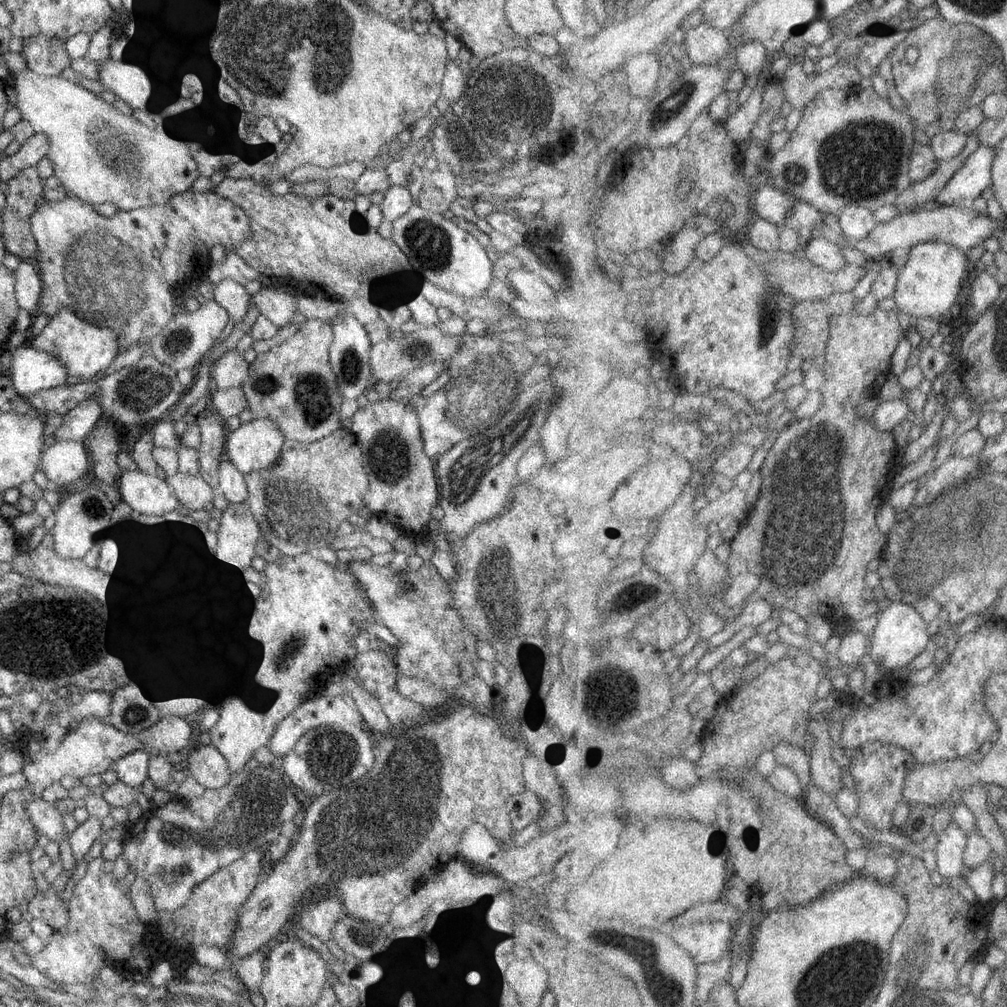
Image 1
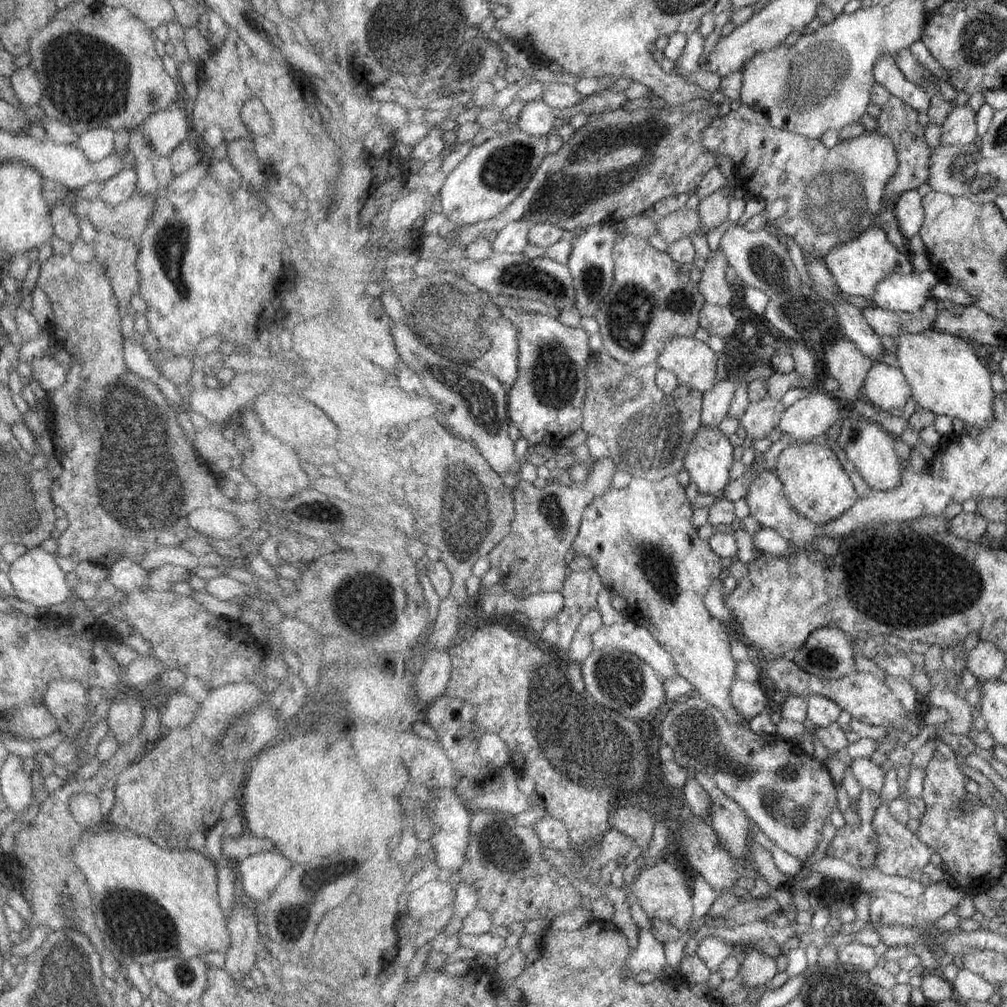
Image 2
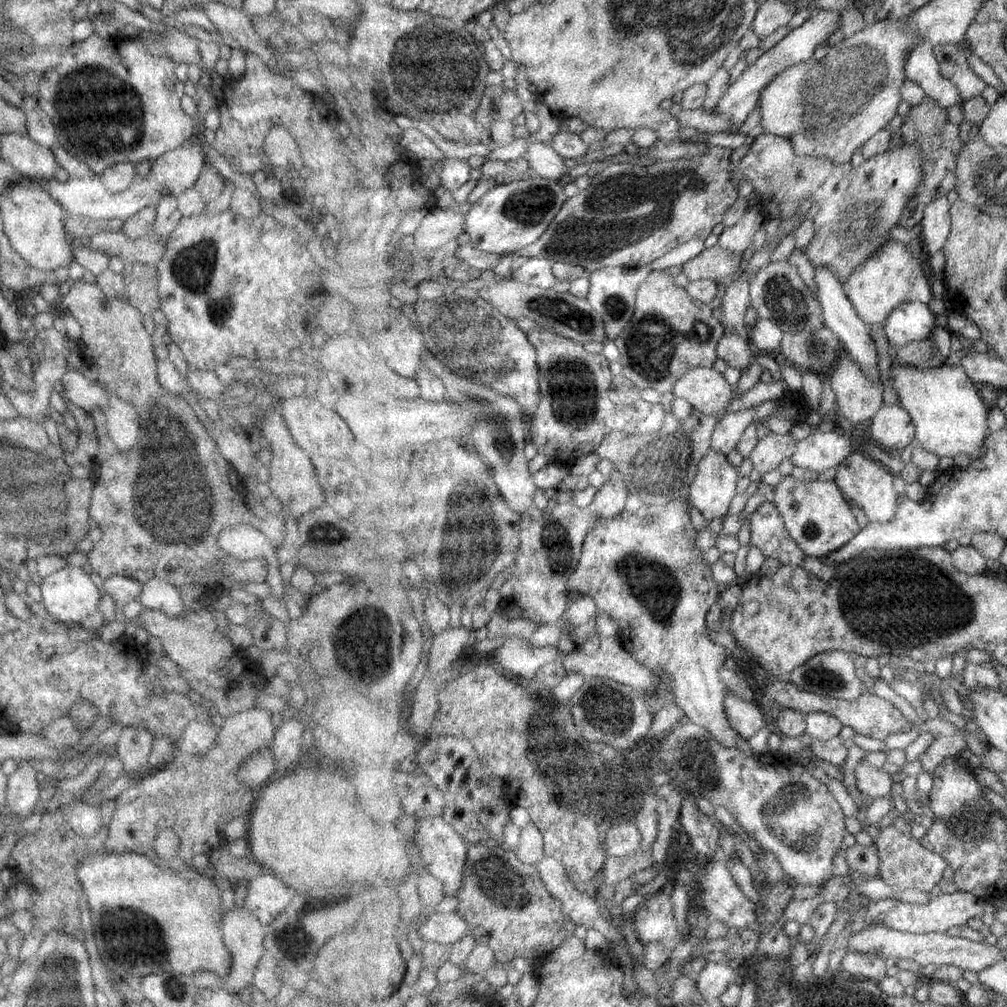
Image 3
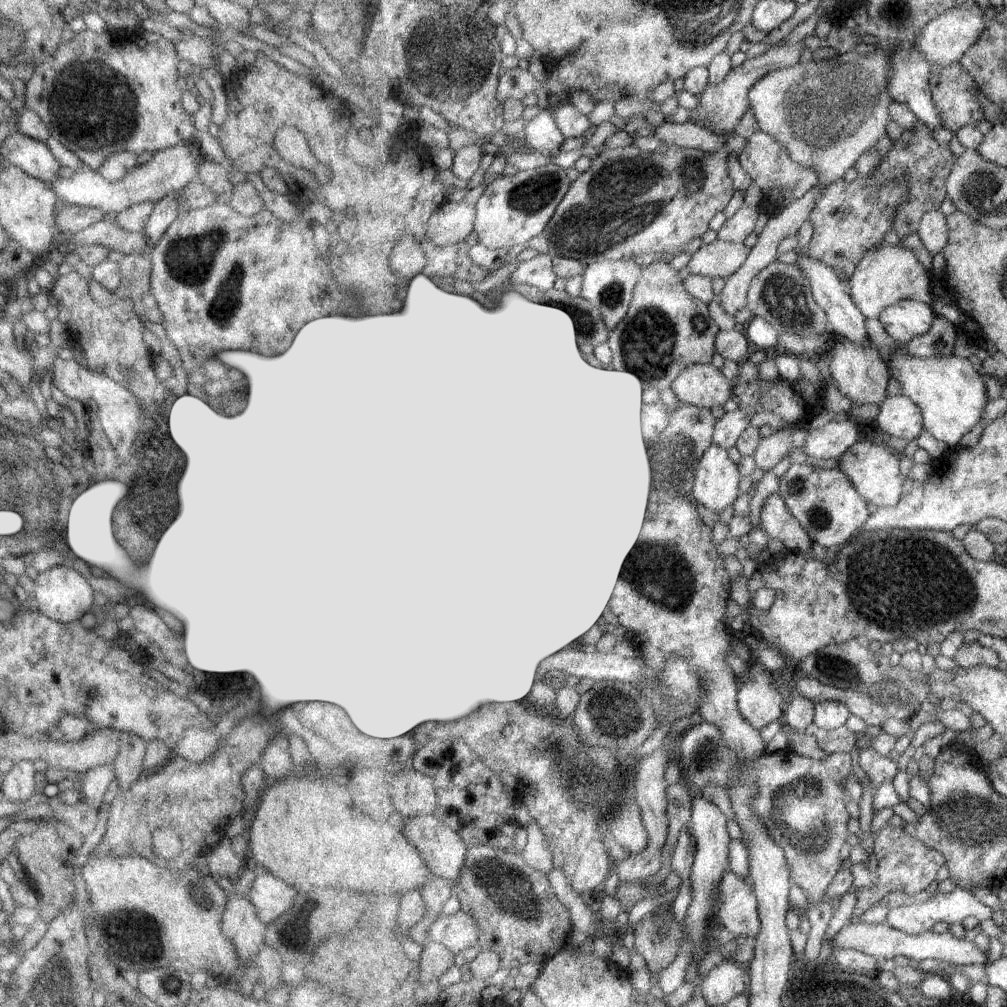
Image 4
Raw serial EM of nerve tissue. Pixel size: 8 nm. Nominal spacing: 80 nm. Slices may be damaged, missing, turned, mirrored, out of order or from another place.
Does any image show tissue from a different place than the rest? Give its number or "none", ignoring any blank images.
none

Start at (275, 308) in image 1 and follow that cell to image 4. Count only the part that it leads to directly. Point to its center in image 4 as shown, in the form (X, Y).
(721, 260)

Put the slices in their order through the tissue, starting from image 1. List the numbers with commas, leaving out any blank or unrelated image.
1, 2, 3, 4

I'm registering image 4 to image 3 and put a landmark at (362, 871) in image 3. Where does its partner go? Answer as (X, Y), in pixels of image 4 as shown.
(362, 870)

